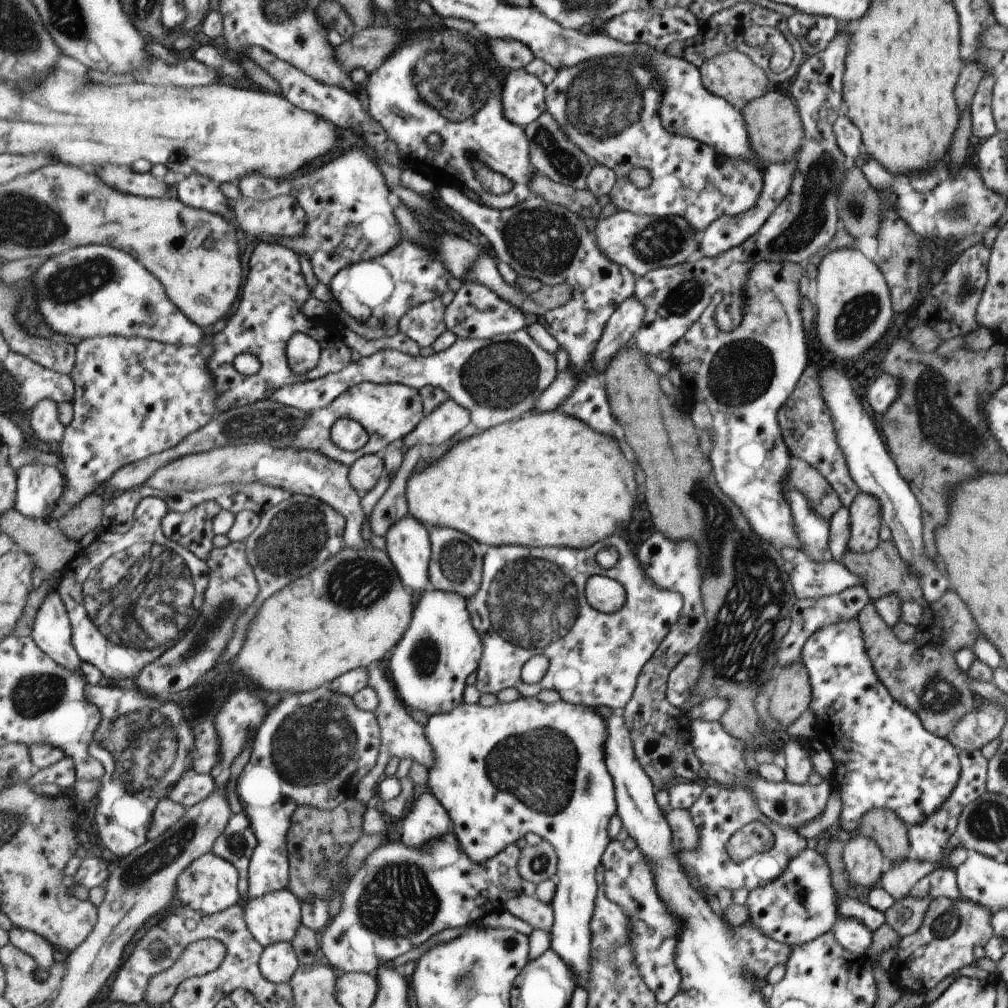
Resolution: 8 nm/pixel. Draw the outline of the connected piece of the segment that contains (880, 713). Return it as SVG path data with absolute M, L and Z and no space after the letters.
M855 618L817 628L803 644L800 659L809 673L809 707L815 716L813 737L822 742L834 764L829 780L841 800L840 827L847 832L857 829L862 817L873 808L887 808L895 812L906 826L919 824L933 814L947 800L959 780L958 754L955 754L950 741L931 733L917 714L893 700L879 682L867 658L858 620Z

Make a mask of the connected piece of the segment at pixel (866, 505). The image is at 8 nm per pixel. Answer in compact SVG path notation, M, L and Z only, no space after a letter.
M858 491L857 498L848 507L849 540L846 548L851 552L873 551L881 542L879 528L882 522L882 506L875 496Z

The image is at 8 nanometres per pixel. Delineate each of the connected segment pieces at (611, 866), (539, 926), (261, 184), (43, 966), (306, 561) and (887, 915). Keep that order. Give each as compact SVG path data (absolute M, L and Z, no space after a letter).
M611 840L602 855L604 869L605 894L615 904L622 906L630 917L630 940L634 950L634 960L638 964L637 971L651 992L660 1003L666 1003L674 998L681 986L681 973L675 968L675 948L681 929L679 920L667 912L666 904L659 900L657 889L654 887L654 873L651 863L637 848L625 850L622 841Z
M519 893L519 896L502 902L502 909L527 922L533 930L544 930L551 932L553 924L553 912L550 904L539 902L534 896L526 896Z
M351 146L315 172L301 172L286 179L250 174L238 185L245 199L291 195L299 201L307 213L305 236L277 236L272 243L292 248L299 256L306 255L316 278L327 287L344 268L391 251L403 236L387 202L385 180L363 147Z
M15 926L10 930L9 936L11 943L37 960L40 971L49 974L49 968L56 961L55 953L57 948L47 938L43 938L43 936L32 930L25 930Z
M293 493L291 498L262 514L259 528L245 541L247 557L254 566L261 592L255 604L246 608L243 616L239 618L235 638L231 640L226 655L219 662L235 660L238 654L241 654L241 650L247 646L245 642L249 626L267 600L287 588L289 584L293 584L295 579L307 576L315 568L323 566L332 555L337 555L342 550L345 530L346 517L342 513L318 498L299 493Z
M904 896L896 900L884 911L884 923L897 932L899 937L913 934L925 914L925 908L932 898L913 898Z

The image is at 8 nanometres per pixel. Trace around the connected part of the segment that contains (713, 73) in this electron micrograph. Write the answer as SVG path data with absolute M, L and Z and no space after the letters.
M731 49L727 52L712 56L710 59L702 61L698 66L701 73L702 84L715 96L720 96L723 100L730 102L736 109L742 109L751 100L763 96L767 88L767 79L761 66L757 68L741 50Z

